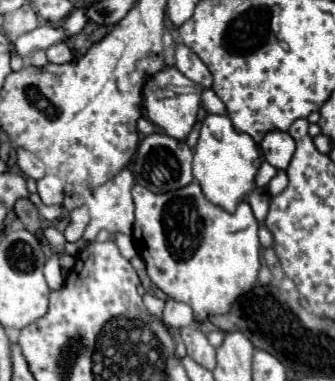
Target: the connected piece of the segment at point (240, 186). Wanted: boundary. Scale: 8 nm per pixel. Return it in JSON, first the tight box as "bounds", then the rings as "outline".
{"bounds":[192,114,260,214],"outline":[[[216,114],[206,116],[200,128],[200,140],[194,148],[194,166],[192,166],[194,178],[200,184],[204,196],[212,204],[232,214],[232,210],[236,210],[236,206],[246,198],[246,194],[254,190],[256,186],[254,178],[258,168],[260,168],[260,152],[256,148],[256,142],[248,134],[236,132],[228,116]]]}

